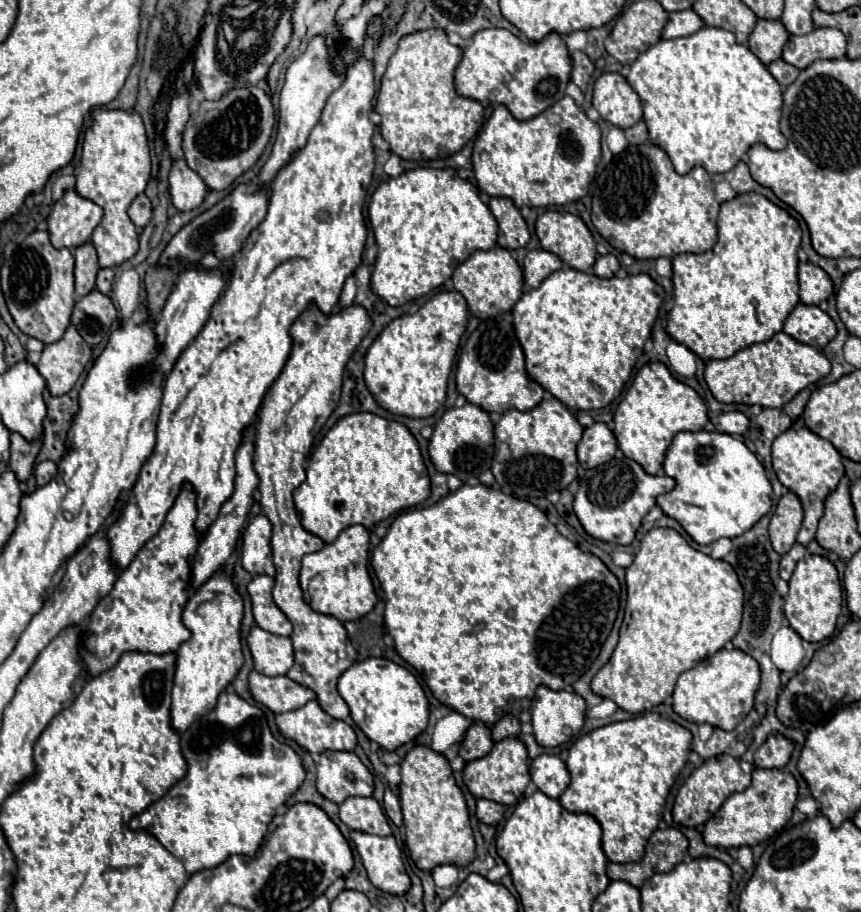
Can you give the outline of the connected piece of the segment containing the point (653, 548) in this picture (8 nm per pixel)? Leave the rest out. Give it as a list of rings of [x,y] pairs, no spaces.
[[[653,528],[645,534],[633,564],[627,568],[625,582],[627,606],[619,642],[609,662],[595,674],[591,690],[601,698],[613,700],[629,714],[641,714],[663,704],[673,694],[679,674],[725,648],[737,634],[743,614],[743,588],[733,566],[693,550],[687,540],[671,528]]]

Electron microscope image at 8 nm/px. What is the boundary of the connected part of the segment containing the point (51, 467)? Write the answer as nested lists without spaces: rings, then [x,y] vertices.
[[[43,460],[37,464],[35,468],[35,478],[37,478],[37,486],[45,486],[47,482],[51,482],[51,478],[57,474],[57,466],[49,460]]]

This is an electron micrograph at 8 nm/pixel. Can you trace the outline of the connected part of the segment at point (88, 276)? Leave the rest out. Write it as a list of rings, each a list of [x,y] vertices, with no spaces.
[[[91,244],[75,248],[73,254],[75,254],[75,294],[83,298],[95,290],[95,276],[99,272],[97,254]]]

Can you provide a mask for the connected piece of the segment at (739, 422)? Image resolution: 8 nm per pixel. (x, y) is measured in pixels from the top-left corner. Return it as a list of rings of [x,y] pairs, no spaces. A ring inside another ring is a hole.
[[[725,412],[717,418],[717,432],[731,434],[731,436],[741,436],[749,428],[749,420],[741,412]]]

